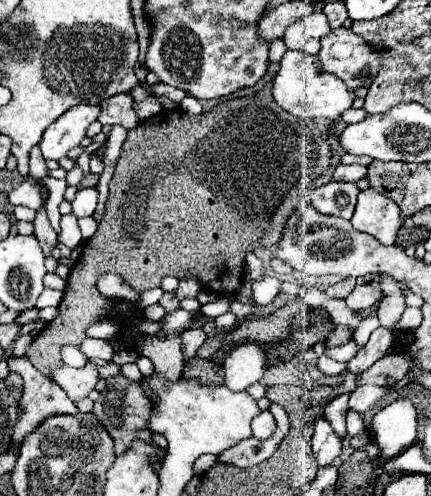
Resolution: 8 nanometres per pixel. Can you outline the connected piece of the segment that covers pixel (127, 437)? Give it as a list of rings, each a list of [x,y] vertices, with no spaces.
[[[122,373],[106,379],[106,389],[100,393],[100,399],[94,403],[94,413],[96,413],[98,421],[106,427],[106,431],[112,435],[112,439],[116,443],[116,455],[122,455],[128,449],[132,439],[142,439],[142,441],[152,443],[152,433],[146,427],[150,409],[152,409],[152,403],[144,395],[144,389],[140,387],[140,383],[128,381]]]

